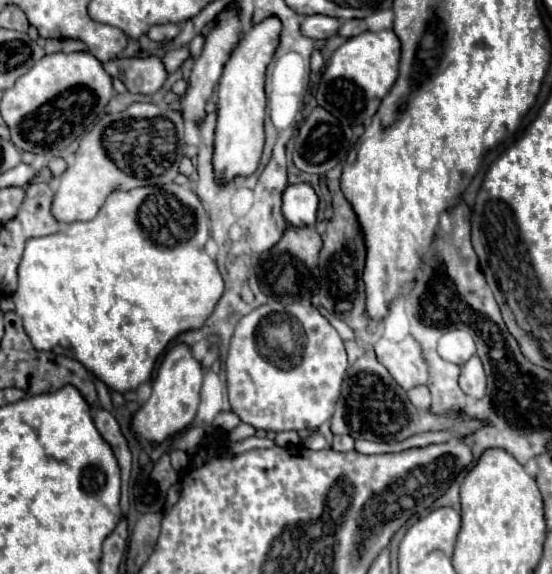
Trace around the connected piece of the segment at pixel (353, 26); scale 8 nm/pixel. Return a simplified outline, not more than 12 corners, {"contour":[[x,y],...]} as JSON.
{"contour":[[347,20],[339,28],[339,36],[351,38],[367,30],[363,20]]}

